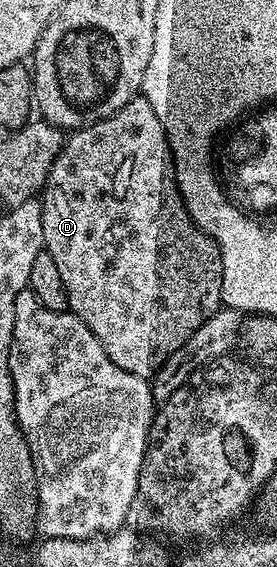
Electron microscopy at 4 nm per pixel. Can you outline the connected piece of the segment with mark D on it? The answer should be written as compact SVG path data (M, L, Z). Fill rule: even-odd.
M144 96L133 97L127 105L120 107L111 117L100 119L82 129L73 130L65 138L60 155L55 159L52 171L46 180L44 200L42 201L44 219L44 252L52 255L52 260L60 270L64 291L68 291L69 312L79 317L83 323L100 339L108 359L132 375L150 379L158 368L165 363L222 305L222 256L220 247L199 225L194 222L174 178L174 156L152 103Z

